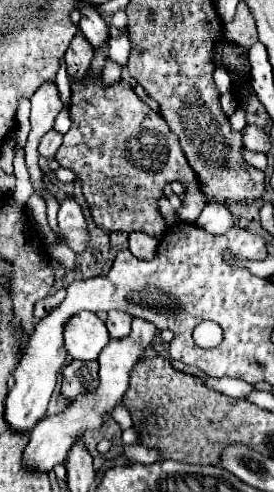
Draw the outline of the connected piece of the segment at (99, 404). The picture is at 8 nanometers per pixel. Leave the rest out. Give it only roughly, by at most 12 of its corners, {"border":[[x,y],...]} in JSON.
{"border":[[155,325],[99,355],[99,387],[31,429],[23,463],[51,471],[85,431],[97,431],[129,389]]}

